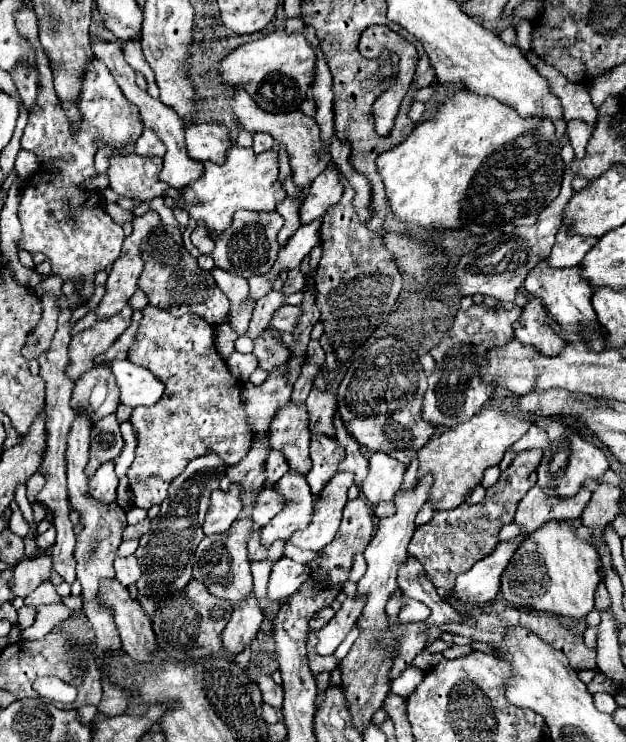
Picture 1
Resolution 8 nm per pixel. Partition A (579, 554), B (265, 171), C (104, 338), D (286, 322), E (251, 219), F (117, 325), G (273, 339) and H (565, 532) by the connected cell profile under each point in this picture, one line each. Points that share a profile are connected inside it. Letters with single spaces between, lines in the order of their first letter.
A H
B
C F
D
E
G

